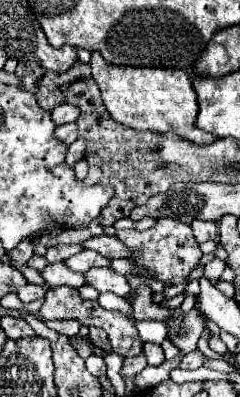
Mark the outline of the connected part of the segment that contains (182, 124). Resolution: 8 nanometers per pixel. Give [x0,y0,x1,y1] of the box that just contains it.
[91,52,215,142]

